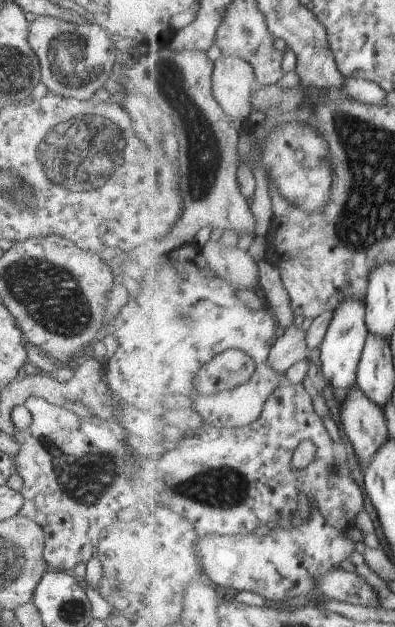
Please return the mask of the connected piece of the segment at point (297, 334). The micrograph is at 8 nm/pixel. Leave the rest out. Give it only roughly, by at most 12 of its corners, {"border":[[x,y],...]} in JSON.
{"border":[[291,325],[268,362],[282,377],[308,359],[306,331]]}

